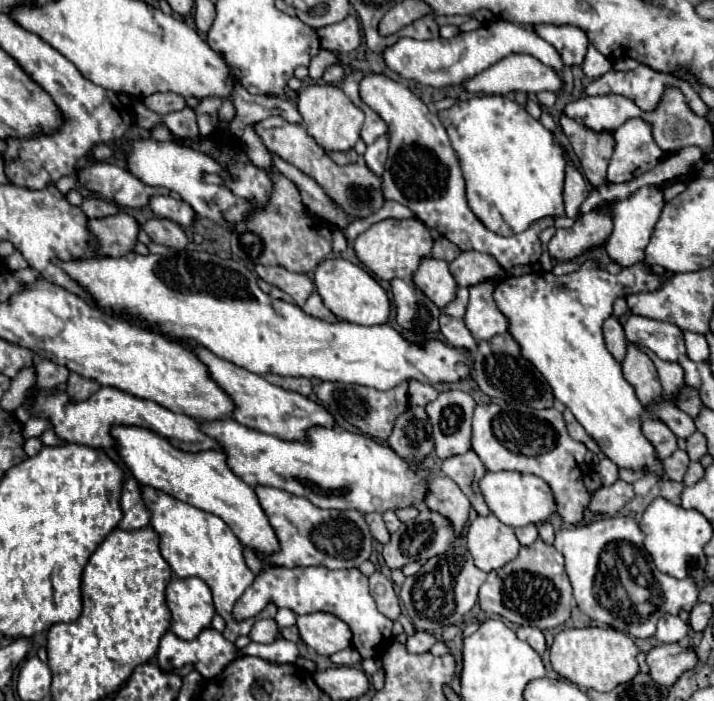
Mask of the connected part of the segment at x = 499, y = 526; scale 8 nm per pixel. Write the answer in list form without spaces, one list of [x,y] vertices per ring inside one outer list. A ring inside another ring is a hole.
[[[493,514],[479,516],[469,526],[467,550],[471,552],[475,566],[485,572],[497,570],[499,566],[511,562],[517,556],[519,548],[521,544],[515,538],[513,528],[505,526]]]

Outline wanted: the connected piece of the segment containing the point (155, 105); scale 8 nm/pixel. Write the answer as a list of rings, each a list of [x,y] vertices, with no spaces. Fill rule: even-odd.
[[[163,92],[163,94],[151,94],[143,100],[143,104],[147,108],[151,108],[153,112],[157,112],[159,116],[165,116],[169,112],[177,112],[185,108],[185,98],[173,92]]]

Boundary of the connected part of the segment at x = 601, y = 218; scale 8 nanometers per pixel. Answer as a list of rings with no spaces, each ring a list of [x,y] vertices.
[[[601,206],[599,210],[593,210],[593,212],[585,214],[581,220],[577,220],[573,228],[559,228],[559,230],[555,232],[555,236],[551,238],[551,242],[549,242],[549,254],[551,254],[557,262],[573,260],[573,258],[577,258],[579,254],[583,254],[587,248],[603,244],[609,234],[611,234],[611,216],[607,214],[607,206]]]

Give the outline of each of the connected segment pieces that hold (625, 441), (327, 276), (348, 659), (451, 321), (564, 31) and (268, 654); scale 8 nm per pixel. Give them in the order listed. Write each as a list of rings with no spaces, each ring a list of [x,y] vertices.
[[[585,260],[577,272],[571,272],[565,276],[555,276],[551,272],[537,270],[523,276],[513,276],[513,278],[507,276],[499,280],[493,290],[493,300],[499,312],[507,318],[507,332],[519,344],[519,354],[543,374],[543,378],[553,390],[555,400],[559,400],[563,406],[567,406],[573,412],[577,422],[599,444],[605,456],[611,458],[619,468],[651,470],[653,474],[663,474],[663,470],[659,470],[661,462],[659,458],[655,458],[655,450],[651,450],[651,442],[647,442],[647,438],[643,438],[643,432],[639,430],[643,404],[639,402],[639,398],[635,398],[633,386],[623,378],[621,364],[615,358],[611,358],[609,350],[605,348],[601,326],[605,318],[613,314],[613,302],[619,296],[627,296],[631,292],[655,290],[655,286],[663,282],[663,278],[665,276],[651,274],[649,266],[643,262],[623,268],[621,274],[609,274],[607,270],[599,268],[595,260]]]
[[[327,258],[319,262],[315,268],[313,276],[315,288],[319,296],[323,298],[323,304],[341,320],[353,322],[353,324],[363,324],[363,326],[373,326],[373,324],[385,324],[391,312],[387,292],[373,280],[363,268],[351,264],[349,260],[343,258]]]
[[[349,646],[349,648],[343,648],[343,650],[335,652],[331,656],[331,662],[337,664],[337,666],[357,666],[361,662],[361,656],[353,646]]]
[[[441,314],[439,324],[441,324],[441,334],[445,336],[445,340],[447,340],[449,346],[463,348],[467,352],[473,352],[477,348],[477,342],[471,336],[471,332],[467,330],[467,326],[465,326],[463,320],[457,320],[457,318],[451,318],[447,314]]]
[[[533,24],[531,30],[537,36],[541,36],[545,42],[555,46],[555,50],[561,54],[561,58],[563,58],[563,62],[567,66],[583,64],[589,40],[587,40],[587,36],[585,36],[585,32],[581,28],[569,26],[569,24],[563,24],[563,26]]]
[[[279,634],[271,644],[249,642],[245,648],[239,650],[237,656],[259,656],[273,664],[293,664],[299,656],[299,648],[295,642],[289,642]]]

